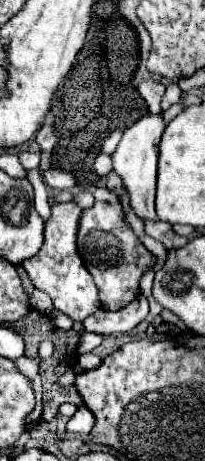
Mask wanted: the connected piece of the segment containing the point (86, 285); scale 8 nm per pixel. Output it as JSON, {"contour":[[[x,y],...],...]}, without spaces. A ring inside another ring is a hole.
{"contour":[[[75,202],[53,204],[51,216],[45,222],[45,240],[43,240],[41,250],[33,258],[29,258],[21,264],[25,268],[25,272],[29,274],[33,286],[47,292],[53,300],[53,306],[57,310],[65,312],[73,320],[85,320],[101,306],[99,298],[97,298],[97,286],[93,282],[93,276],[83,266],[83,260],[79,256],[77,244],[75,244],[79,214],[81,214],[81,208]]]}

